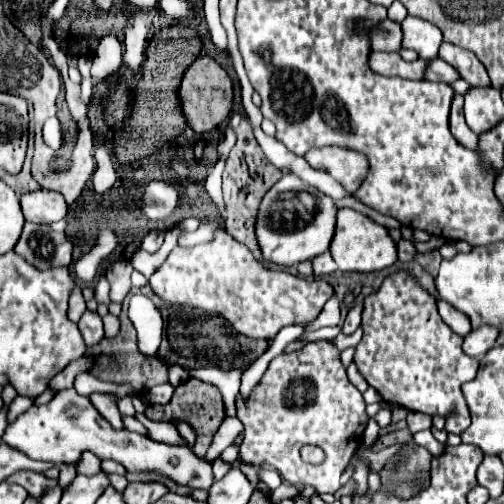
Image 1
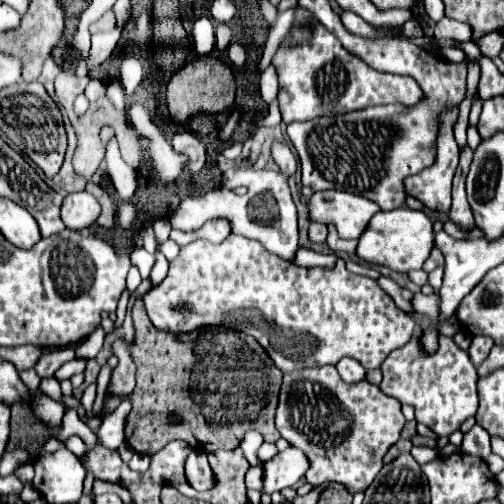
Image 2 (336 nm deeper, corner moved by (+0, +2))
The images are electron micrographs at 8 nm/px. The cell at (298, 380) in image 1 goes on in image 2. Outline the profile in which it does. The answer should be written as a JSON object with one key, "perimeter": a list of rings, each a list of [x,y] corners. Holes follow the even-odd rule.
{"perimeter":[[[314,367],[314,369],[302,369],[296,373],[284,375],[282,391],[280,391],[280,403],[276,409],[276,427],[284,439],[290,441],[290,445],[300,447],[308,459],[310,469],[306,471],[306,481],[312,487],[318,487],[326,481],[336,481],[344,485],[352,495],[366,491],[368,485],[374,481],[374,477],[382,469],[382,457],[400,439],[400,431],[404,427],[404,415],[402,405],[394,397],[388,397],[380,391],[378,385],[372,385],[368,381],[362,383],[344,383],[336,371],[336,367]]]}

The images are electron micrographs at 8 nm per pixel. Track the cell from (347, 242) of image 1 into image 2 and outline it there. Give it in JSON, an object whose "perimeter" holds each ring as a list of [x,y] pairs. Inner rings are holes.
{"perimeter":[[[408,207],[392,209],[392,211],[380,211],[372,217],[370,225],[362,233],[358,241],[358,257],[374,263],[384,265],[400,273],[408,273],[412,269],[422,269],[424,261],[428,259],[430,251],[434,247],[434,229],[432,219],[424,211],[414,211]]]}

